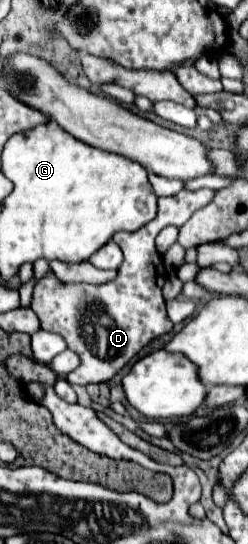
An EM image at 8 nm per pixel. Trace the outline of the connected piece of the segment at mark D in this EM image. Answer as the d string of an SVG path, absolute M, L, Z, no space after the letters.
M199 189L179 191L171 197L159 197L159 213L151 223L133 233L115 233L113 241L121 247L125 259L119 267L119 275L113 281L103 285L63 285L53 277L53 273L49 273L35 285L31 309L37 313L41 329L59 333L67 341L69 349L81 357L81 365L67 375L71 385L85 387L113 379L149 341L173 329L161 295L165 269L155 249L155 237L167 225L185 225L185 221L189 221L197 209L203 209L209 201L213 201L213 193L213 189Z

